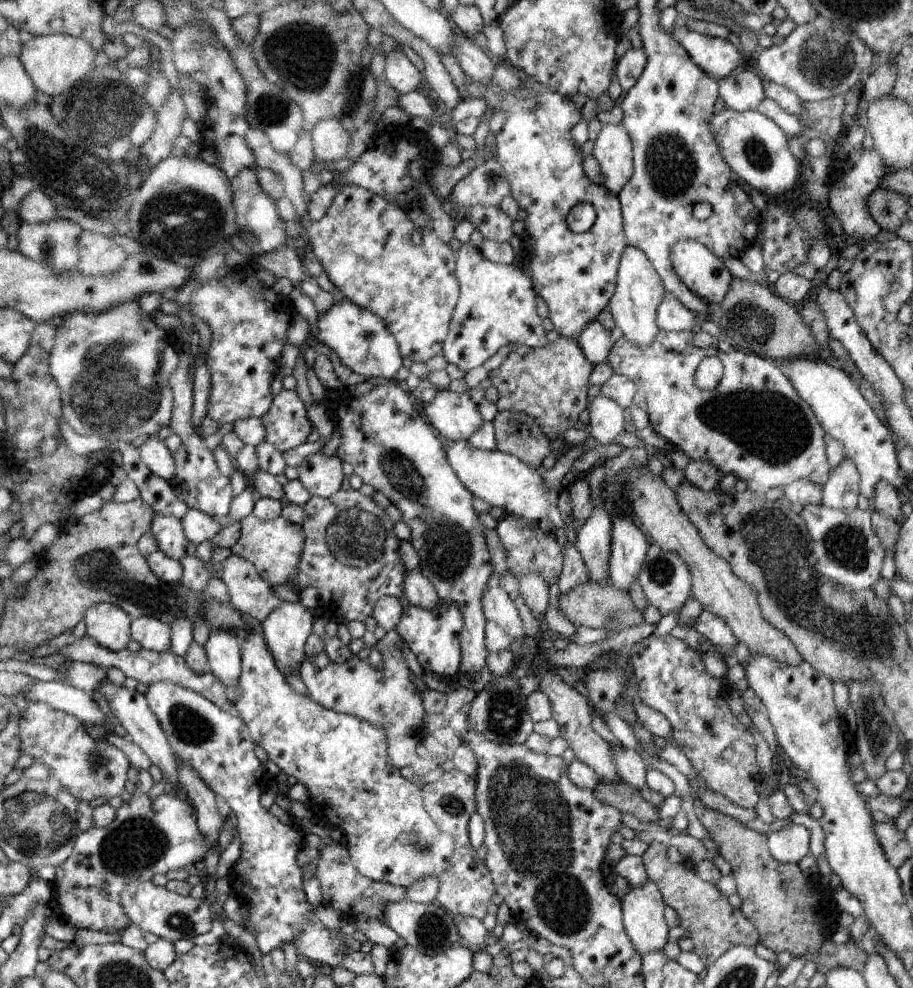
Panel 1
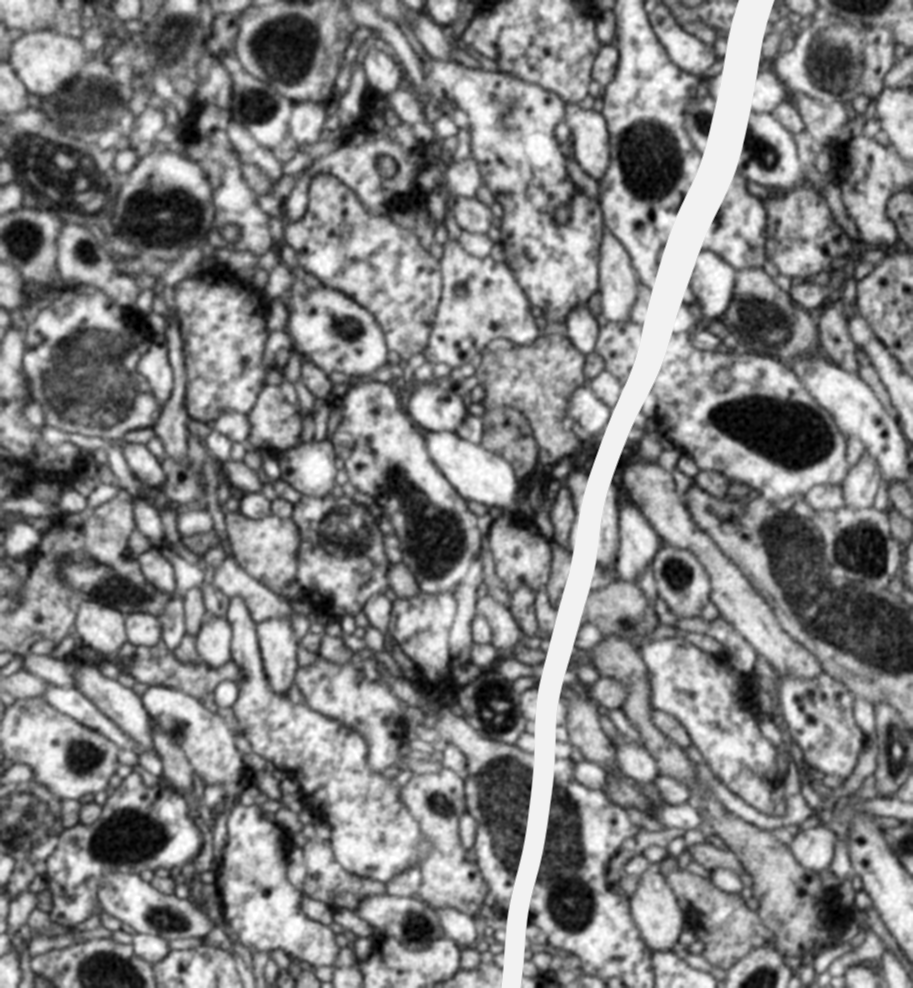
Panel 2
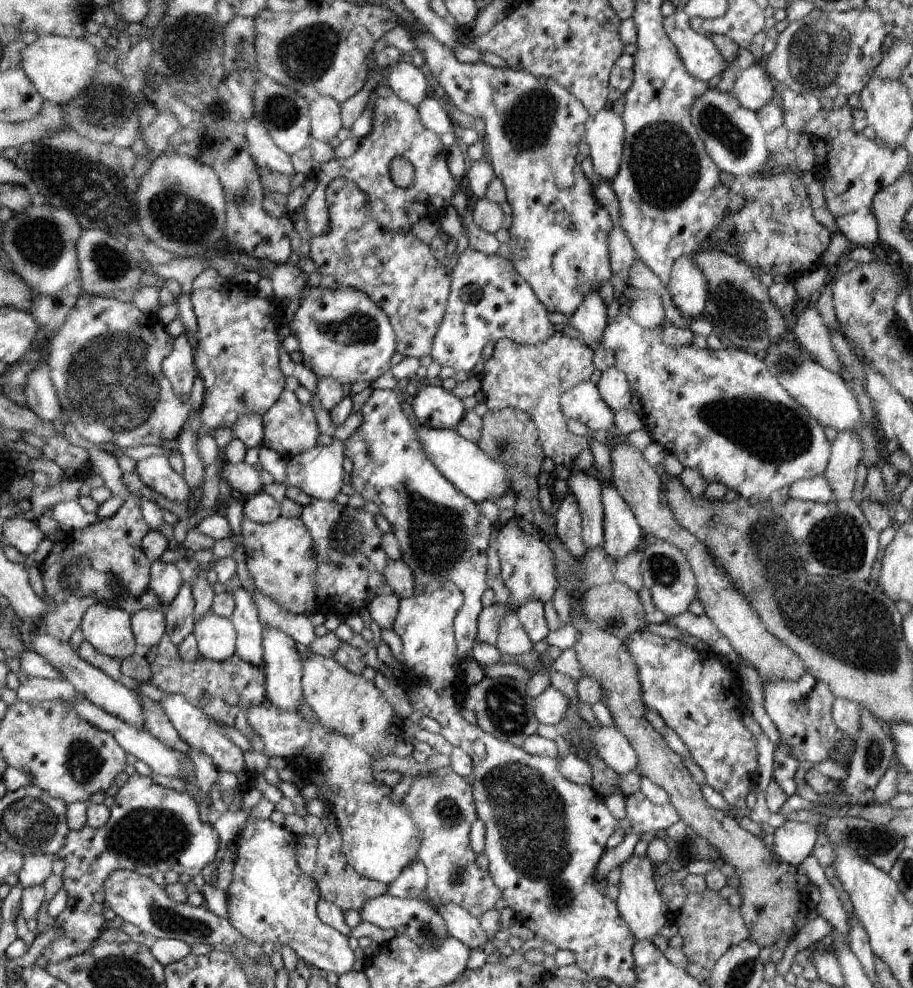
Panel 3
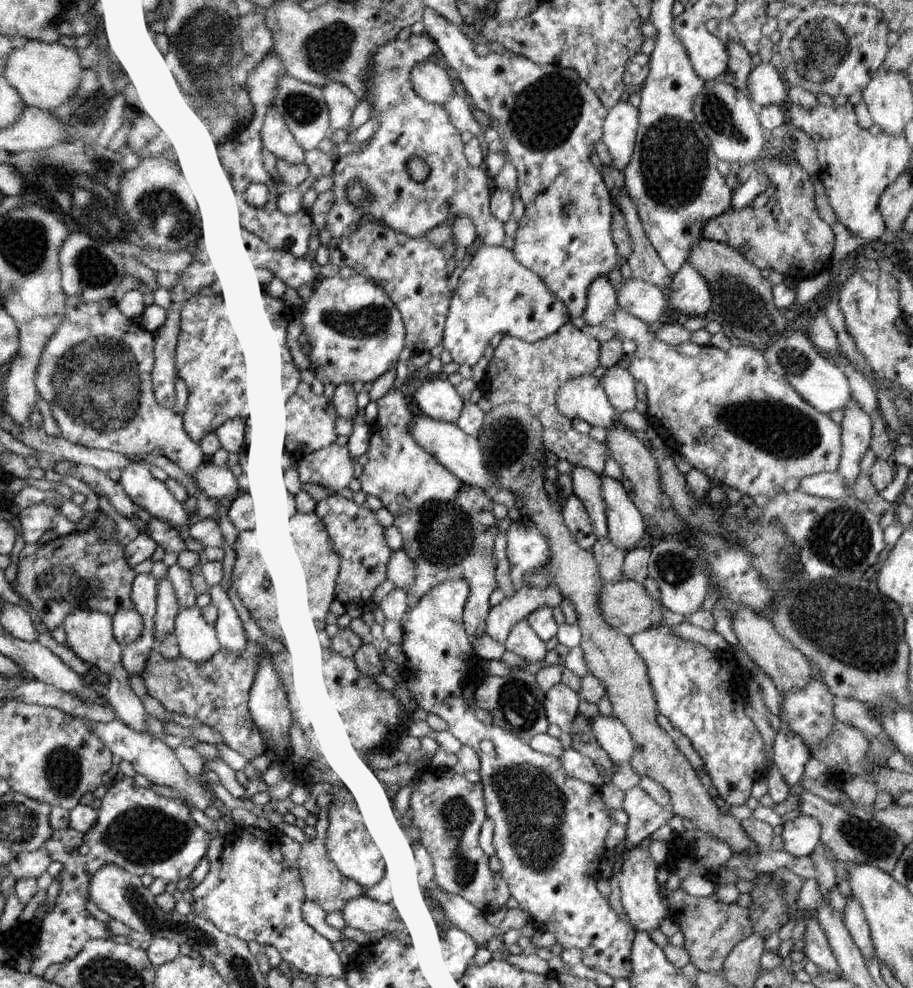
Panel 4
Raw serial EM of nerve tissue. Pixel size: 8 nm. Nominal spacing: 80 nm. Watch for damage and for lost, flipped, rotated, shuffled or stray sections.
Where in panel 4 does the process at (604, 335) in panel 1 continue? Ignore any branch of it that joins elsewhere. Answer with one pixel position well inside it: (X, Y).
(600, 301)

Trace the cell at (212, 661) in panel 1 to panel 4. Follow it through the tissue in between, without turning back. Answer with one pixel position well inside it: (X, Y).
(197, 639)

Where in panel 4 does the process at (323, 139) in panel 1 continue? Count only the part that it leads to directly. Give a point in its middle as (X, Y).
(341, 101)

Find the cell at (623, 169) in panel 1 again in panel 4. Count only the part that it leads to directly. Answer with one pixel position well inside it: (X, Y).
(620, 129)

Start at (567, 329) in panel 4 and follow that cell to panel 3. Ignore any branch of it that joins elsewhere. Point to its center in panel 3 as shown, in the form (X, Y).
(532, 378)

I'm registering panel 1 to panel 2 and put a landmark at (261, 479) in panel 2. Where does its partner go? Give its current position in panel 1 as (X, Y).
(273, 482)

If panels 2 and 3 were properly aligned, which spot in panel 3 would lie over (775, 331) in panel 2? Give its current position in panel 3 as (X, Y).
(756, 326)

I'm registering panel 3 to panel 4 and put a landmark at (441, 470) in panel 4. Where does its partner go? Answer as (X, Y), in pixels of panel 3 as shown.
(430, 473)

